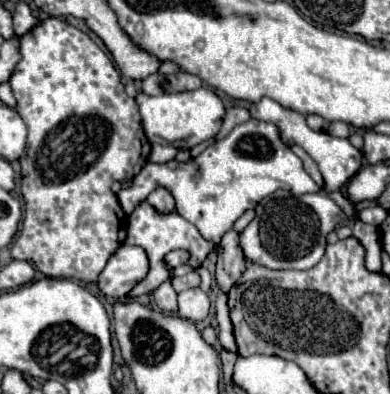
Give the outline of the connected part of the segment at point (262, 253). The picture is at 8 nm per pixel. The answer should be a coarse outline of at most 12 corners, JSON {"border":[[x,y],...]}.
{"border":[[280,189],[240,233],[246,259],[310,269],[344,211]]}

